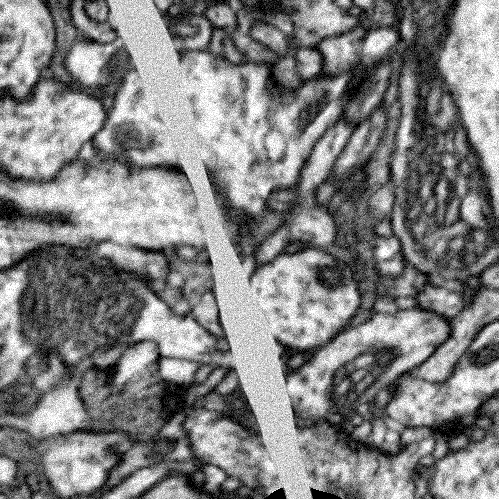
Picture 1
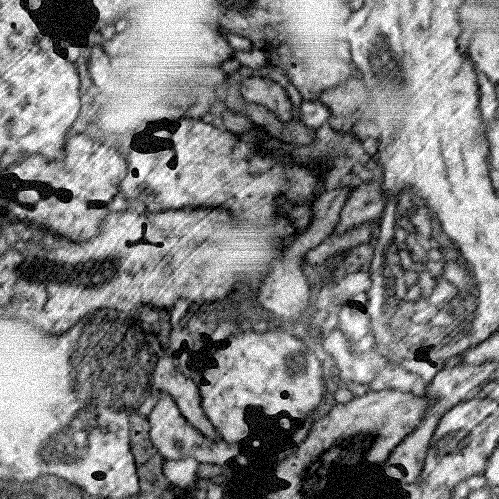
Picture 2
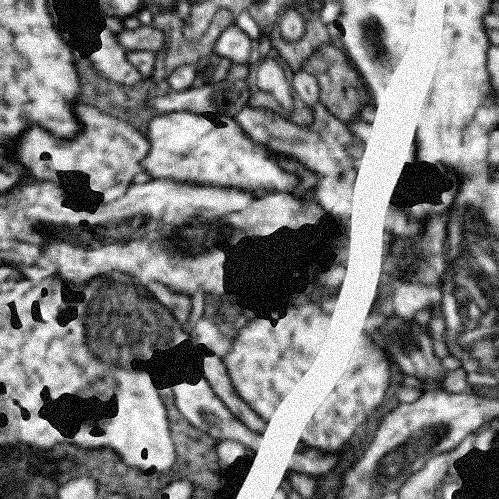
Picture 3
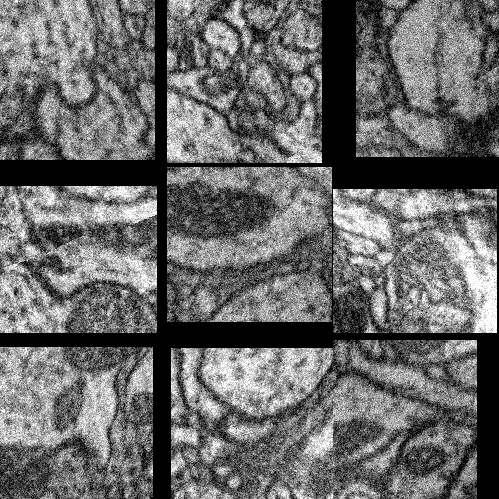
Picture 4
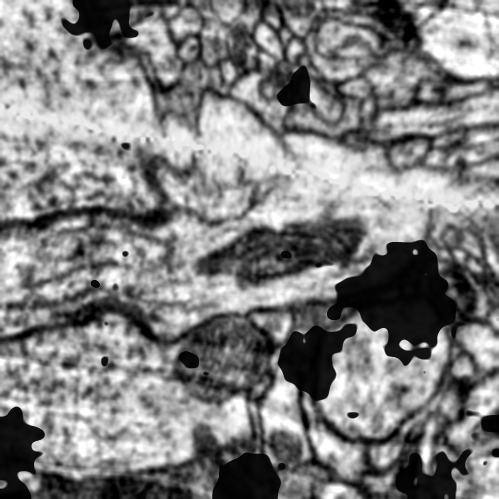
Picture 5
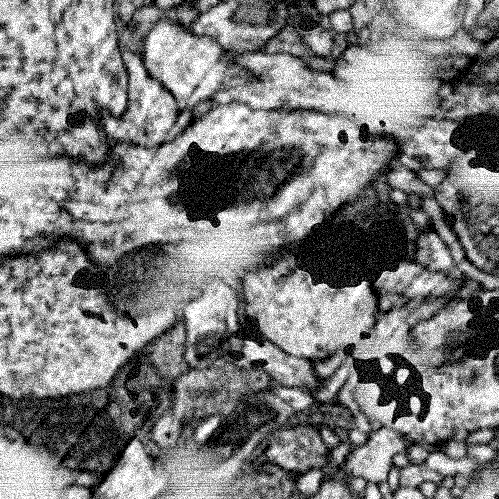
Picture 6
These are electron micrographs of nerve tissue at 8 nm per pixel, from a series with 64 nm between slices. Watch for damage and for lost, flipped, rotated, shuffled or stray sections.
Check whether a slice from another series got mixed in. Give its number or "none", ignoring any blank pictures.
none

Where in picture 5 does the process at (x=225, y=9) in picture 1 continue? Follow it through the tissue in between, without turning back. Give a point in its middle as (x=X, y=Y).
(x=265, y=61)

